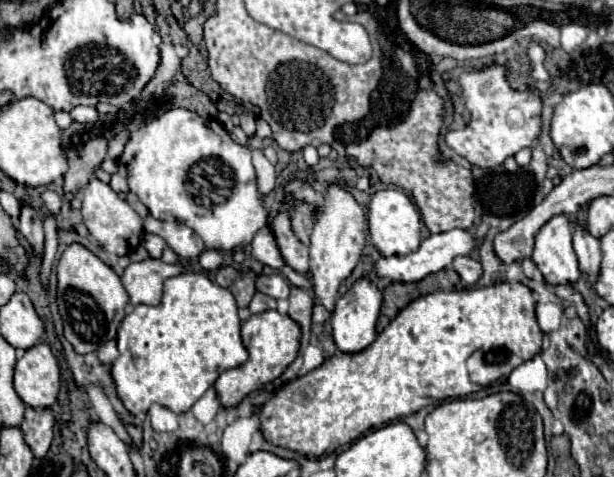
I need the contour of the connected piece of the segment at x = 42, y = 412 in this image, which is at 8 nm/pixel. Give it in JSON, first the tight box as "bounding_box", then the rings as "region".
{"bounding_box":[21,409,53,459],"region":[[[31,409],[25,411],[25,421],[21,425],[23,439],[31,447],[31,453],[41,459],[53,441],[53,411],[51,409]]]}

